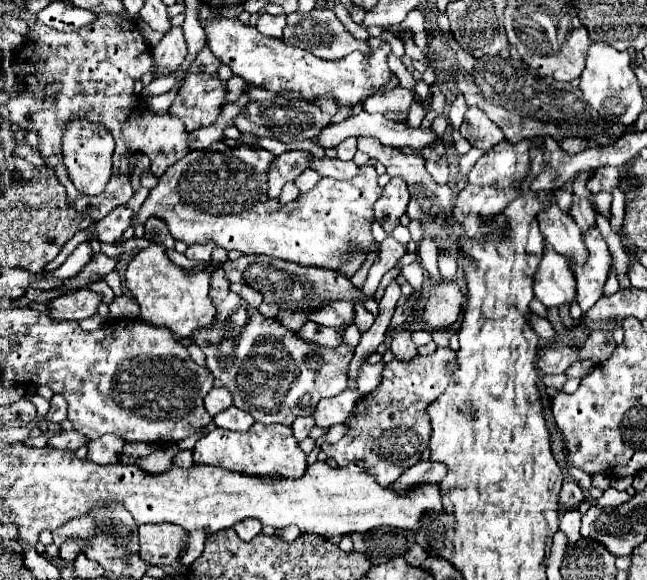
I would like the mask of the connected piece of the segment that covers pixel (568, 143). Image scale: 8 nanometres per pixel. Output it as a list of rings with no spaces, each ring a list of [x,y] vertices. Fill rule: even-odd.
[[[571,137],[571,139],[563,139],[563,141],[559,141],[561,143],[561,149],[565,151],[565,153],[579,153],[579,151],[583,151],[583,149],[587,149],[587,145],[589,145],[589,141],[587,139],[577,139],[577,137]]]

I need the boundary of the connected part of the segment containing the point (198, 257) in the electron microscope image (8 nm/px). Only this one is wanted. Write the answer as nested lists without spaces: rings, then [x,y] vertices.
[[[205,243],[205,245],[191,245],[187,247],[185,255],[189,259],[195,259],[195,261],[209,261],[211,259],[211,251],[215,249],[213,243]]]

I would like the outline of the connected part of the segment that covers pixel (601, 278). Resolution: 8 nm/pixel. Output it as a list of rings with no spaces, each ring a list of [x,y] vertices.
[[[593,225],[583,235],[587,247],[587,263],[577,265],[571,263],[575,279],[577,279],[577,303],[582,313],[586,313],[603,297],[603,287],[611,271],[611,255],[607,249],[605,239],[599,233],[599,227]]]

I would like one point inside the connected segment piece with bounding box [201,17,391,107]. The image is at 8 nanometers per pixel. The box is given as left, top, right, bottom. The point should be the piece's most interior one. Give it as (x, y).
(270, 64)

